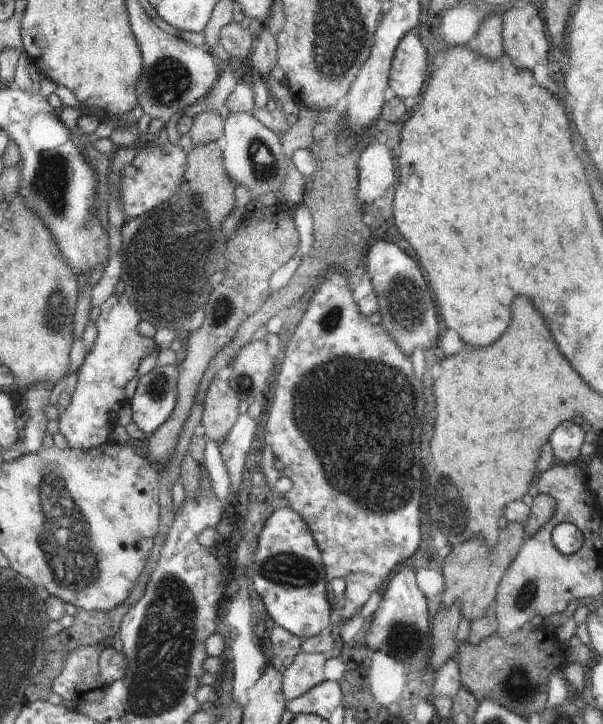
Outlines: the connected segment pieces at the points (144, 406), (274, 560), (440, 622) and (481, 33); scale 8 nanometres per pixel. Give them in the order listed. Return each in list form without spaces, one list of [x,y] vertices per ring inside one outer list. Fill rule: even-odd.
[[[174,365],[156,366],[139,377],[131,398],[132,420],[146,436],[170,418],[176,406],[178,377]]]
[[[289,506],[276,509],[259,532],[258,547],[248,574],[275,624],[304,639],[330,631],[335,618],[325,588],[322,554],[302,517]]]
[[[454,601],[449,607],[441,605],[431,621],[431,656],[428,666],[438,670],[457,652],[456,633],[462,617],[461,604]]]
[[[482,16],[482,22],[472,38],[472,48],[489,59],[497,59],[505,54],[503,49],[503,20],[500,16]]]

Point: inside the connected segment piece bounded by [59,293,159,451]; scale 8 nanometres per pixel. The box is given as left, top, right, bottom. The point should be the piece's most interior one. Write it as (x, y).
(113, 361)

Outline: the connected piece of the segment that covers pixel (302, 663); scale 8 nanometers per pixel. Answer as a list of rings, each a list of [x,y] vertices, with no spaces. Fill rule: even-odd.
[[[298,653],[283,673],[281,691],[286,701],[302,696],[324,681],[323,668],[326,661],[322,653]]]

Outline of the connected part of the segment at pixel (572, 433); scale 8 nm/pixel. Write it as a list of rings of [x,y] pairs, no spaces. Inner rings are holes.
[[[564,421],[564,424],[560,424],[550,436],[555,463],[581,462],[580,447],[584,439],[585,432],[574,421]]]

